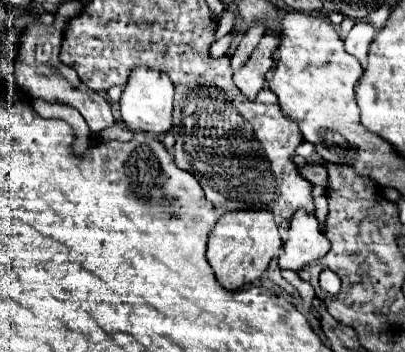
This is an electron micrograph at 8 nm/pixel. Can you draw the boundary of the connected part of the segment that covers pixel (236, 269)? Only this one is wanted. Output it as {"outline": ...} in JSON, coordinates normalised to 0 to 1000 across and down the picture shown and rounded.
{"outline":[[[580,597],[580,602],[556,602],[526,665],[516,670],[511,688],[511,744],[521,750],[536,801],[556,824],[590,824],[605,807],[620,807],[625,795],[644,790],[644,778],[659,767],[669,733],[679,716],[699,699],[689,659],[684,659],[684,631],[674,608],[659,608],[649,597]]]}

